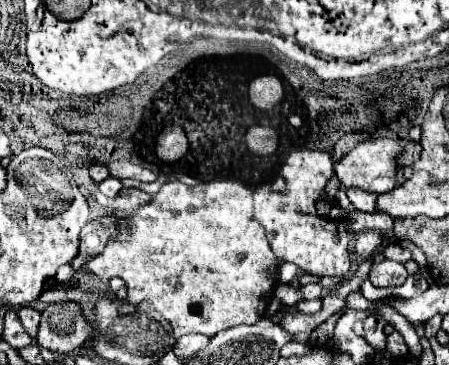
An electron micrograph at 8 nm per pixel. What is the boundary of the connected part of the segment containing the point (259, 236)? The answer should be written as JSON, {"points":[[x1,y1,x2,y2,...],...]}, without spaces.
{"points":[[219,179,199,183,195,187,183,183,165,183,153,199,139,209,131,227,129,241,109,241,105,251,91,259,85,267,101,283,107,283,113,275,121,277,127,287,129,305,147,301,153,311,159,311,169,321,173,335,183,337,189,333,201,333,213,337,219,331,235,327,239,323,251,323,251,301,257,301,257,313,267,307,263,301,275,285,279,275,277,257,273,255,263,227,251,219,253,197,251,189,233,179]]}

